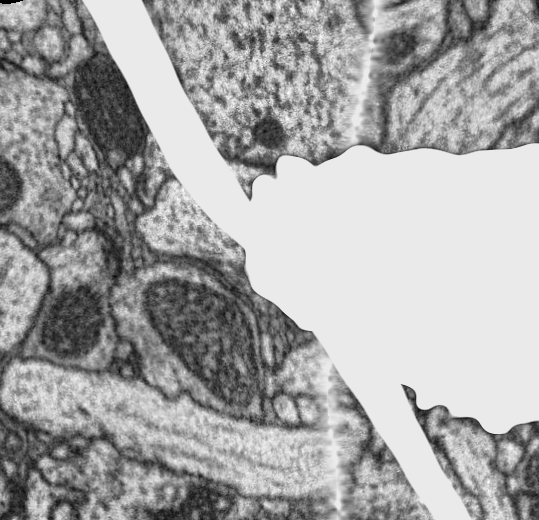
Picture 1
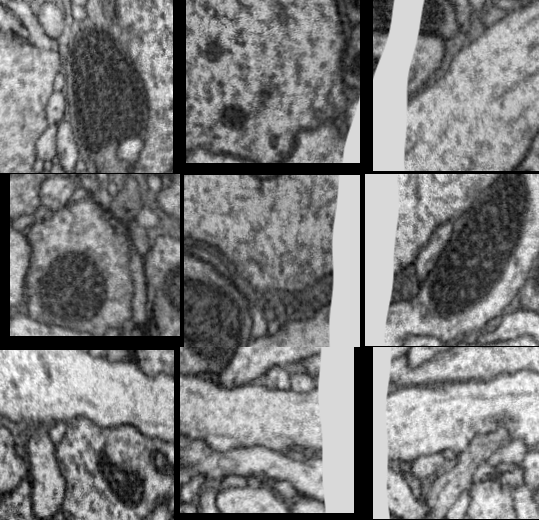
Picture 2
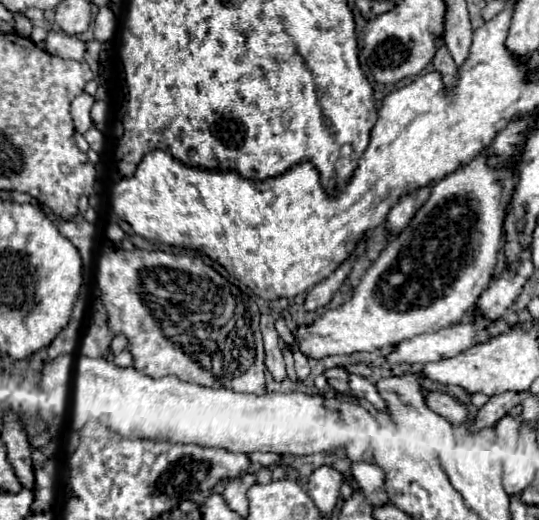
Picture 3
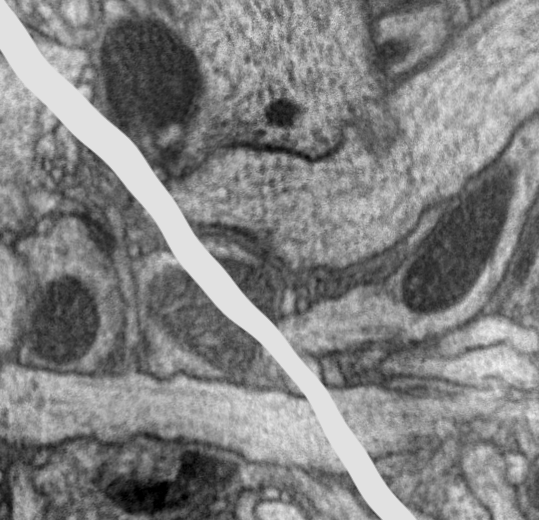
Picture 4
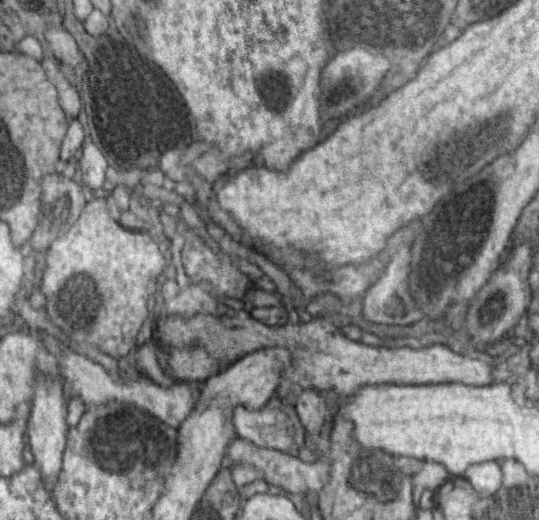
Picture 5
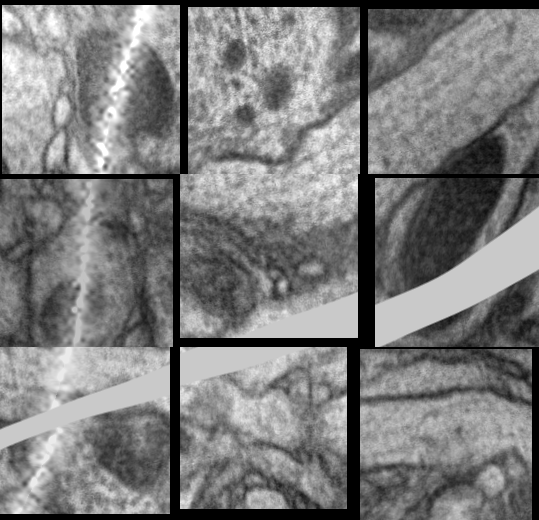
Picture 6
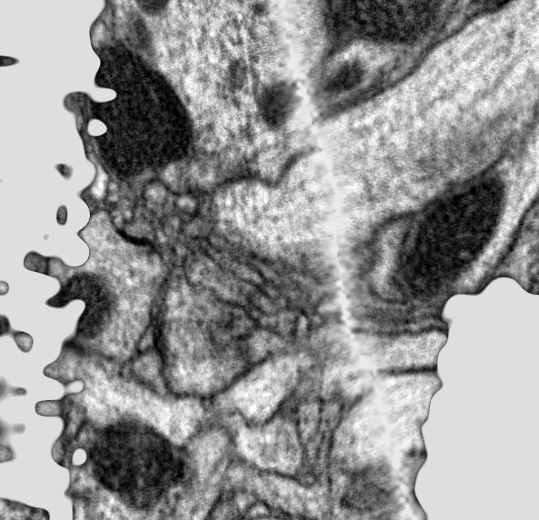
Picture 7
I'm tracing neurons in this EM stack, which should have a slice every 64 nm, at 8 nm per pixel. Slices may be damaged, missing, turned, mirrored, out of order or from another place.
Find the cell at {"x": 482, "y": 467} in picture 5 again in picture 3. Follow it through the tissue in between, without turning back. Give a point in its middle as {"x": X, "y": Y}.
{"x": 518, "y": 472}

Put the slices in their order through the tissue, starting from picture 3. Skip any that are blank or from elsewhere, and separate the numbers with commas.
3, 1, 4, 2, 6, 7, 5

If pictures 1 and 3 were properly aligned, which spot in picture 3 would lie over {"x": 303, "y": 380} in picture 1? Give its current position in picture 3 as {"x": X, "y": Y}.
{"x": 300, "y": 348}

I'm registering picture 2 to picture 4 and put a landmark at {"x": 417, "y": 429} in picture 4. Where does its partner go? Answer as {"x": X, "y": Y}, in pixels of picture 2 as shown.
{"x": 446, "y": 430}

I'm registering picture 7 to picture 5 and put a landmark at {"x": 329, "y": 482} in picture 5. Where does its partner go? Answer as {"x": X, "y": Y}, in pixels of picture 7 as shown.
{"x": 325, "y": 502}

